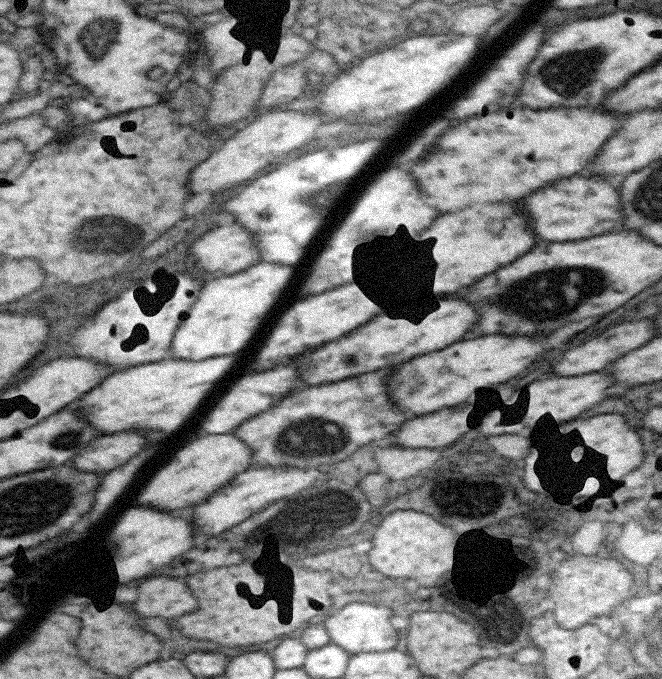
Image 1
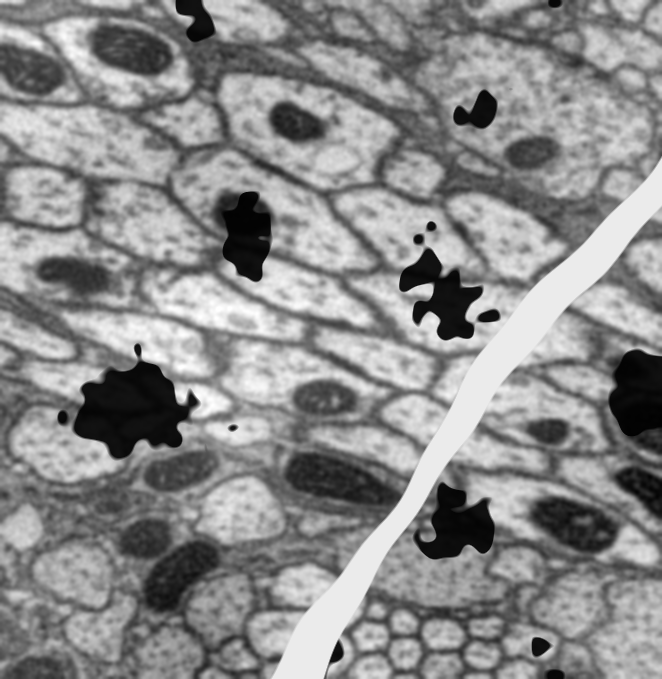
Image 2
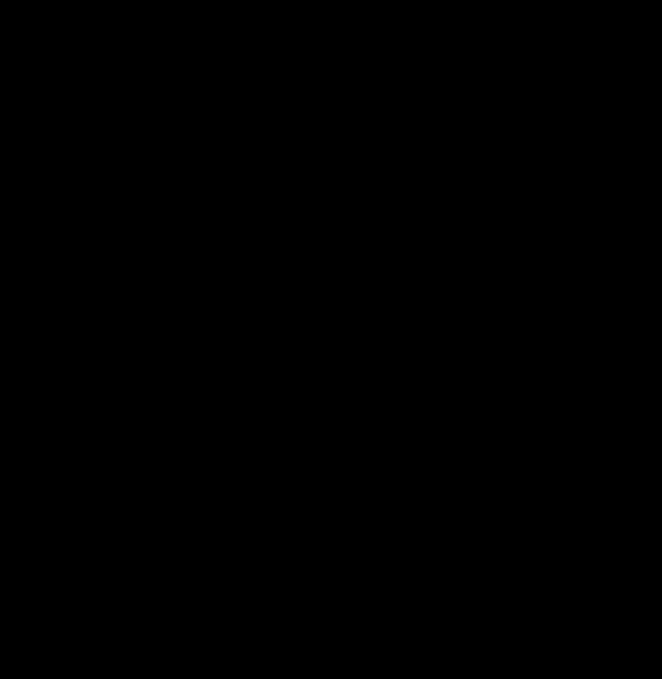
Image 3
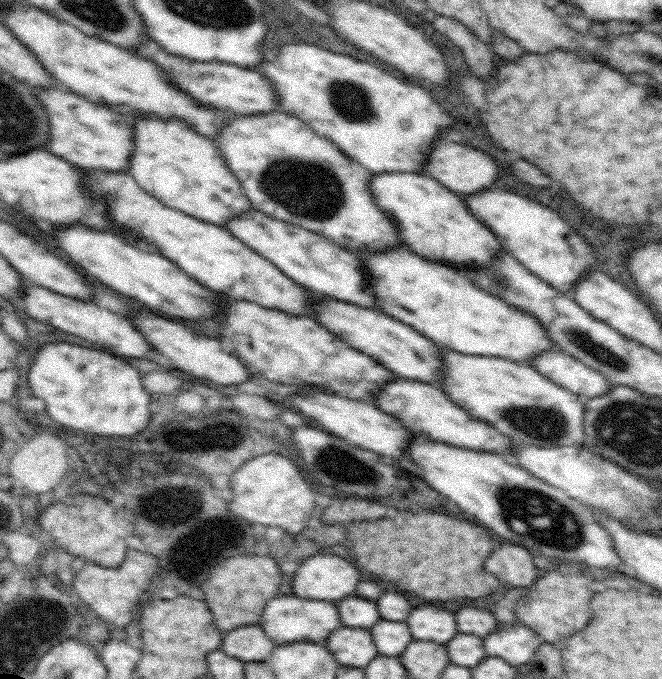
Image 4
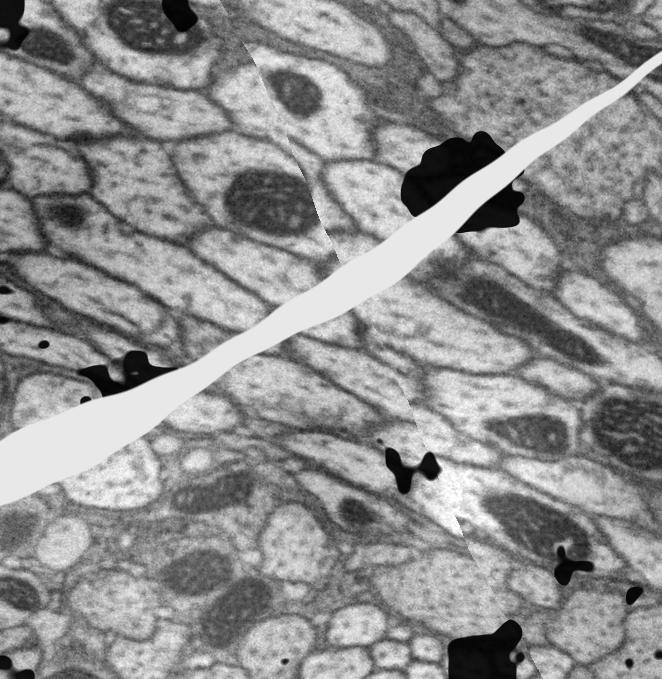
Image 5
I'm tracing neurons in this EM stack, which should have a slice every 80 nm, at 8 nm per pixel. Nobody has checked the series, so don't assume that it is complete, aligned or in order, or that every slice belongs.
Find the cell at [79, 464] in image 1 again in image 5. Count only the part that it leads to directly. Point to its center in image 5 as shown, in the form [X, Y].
[565, 382]

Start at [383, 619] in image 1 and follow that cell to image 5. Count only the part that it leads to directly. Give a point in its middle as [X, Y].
[364, 625]

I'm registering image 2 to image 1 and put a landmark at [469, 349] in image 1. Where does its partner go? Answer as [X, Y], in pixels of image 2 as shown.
[166, 324]

